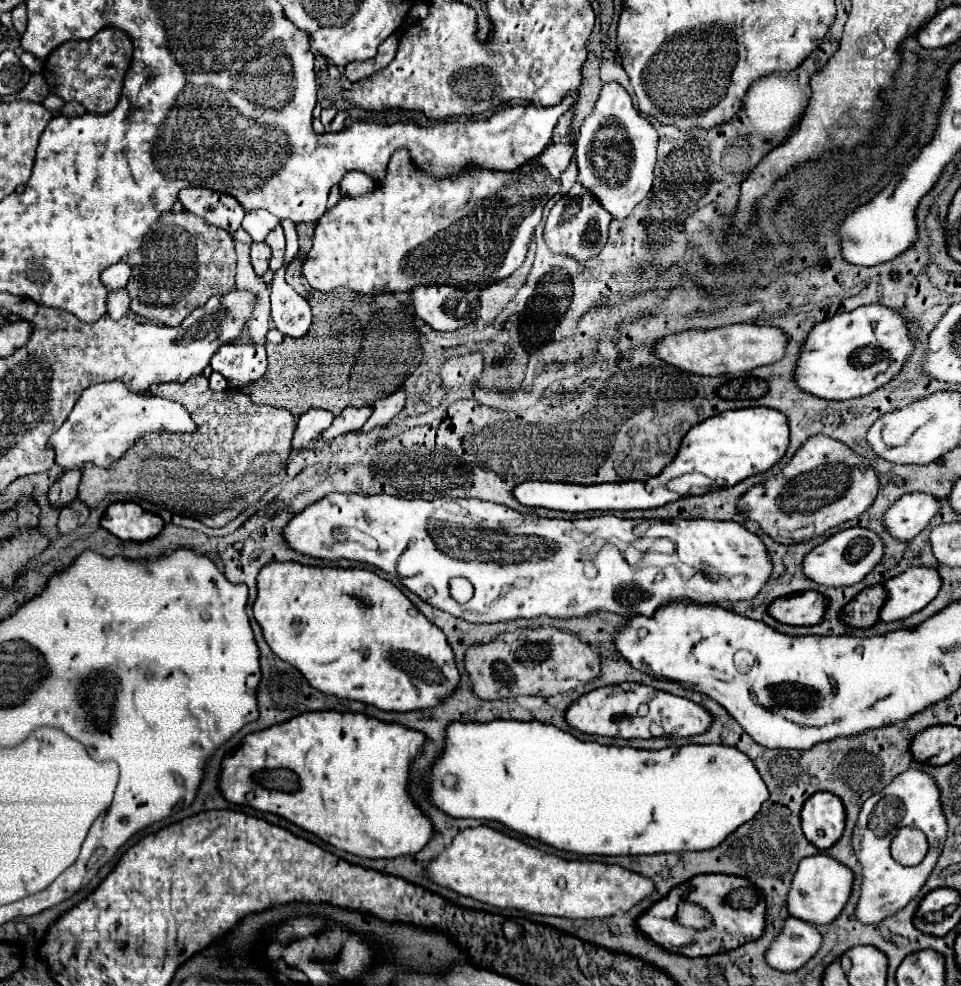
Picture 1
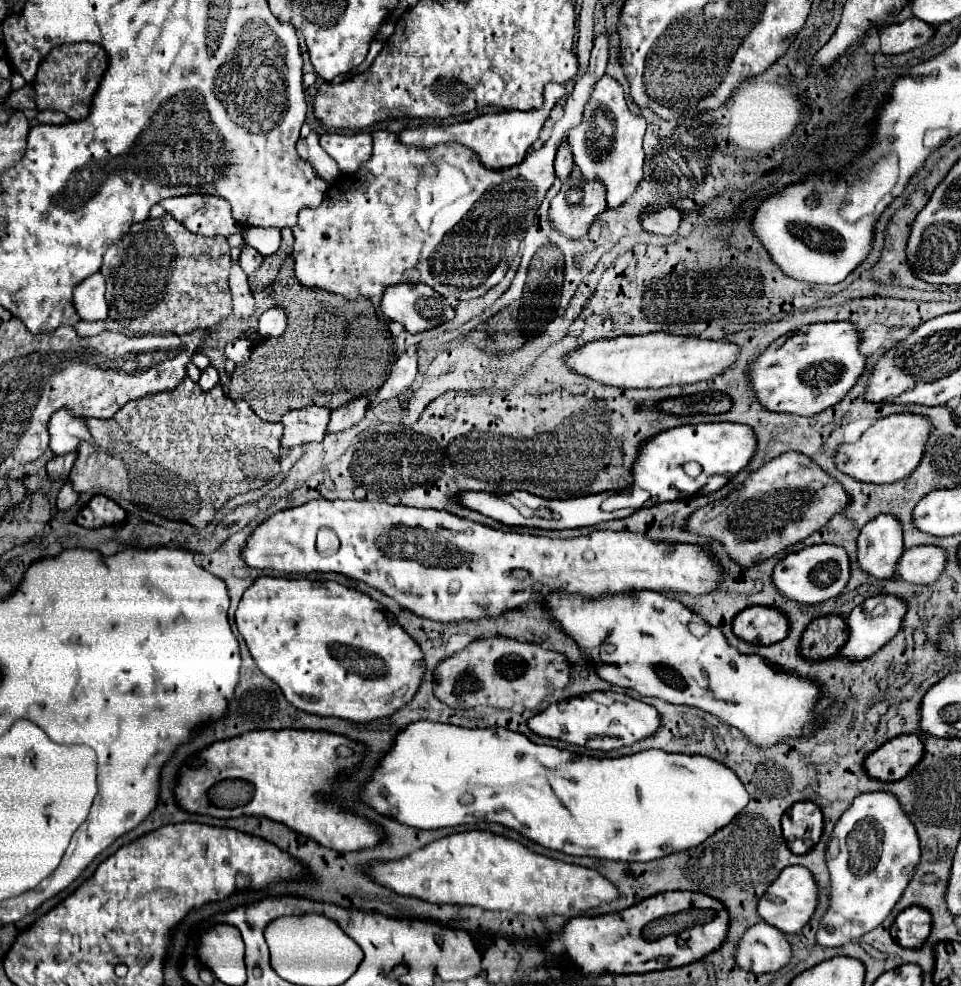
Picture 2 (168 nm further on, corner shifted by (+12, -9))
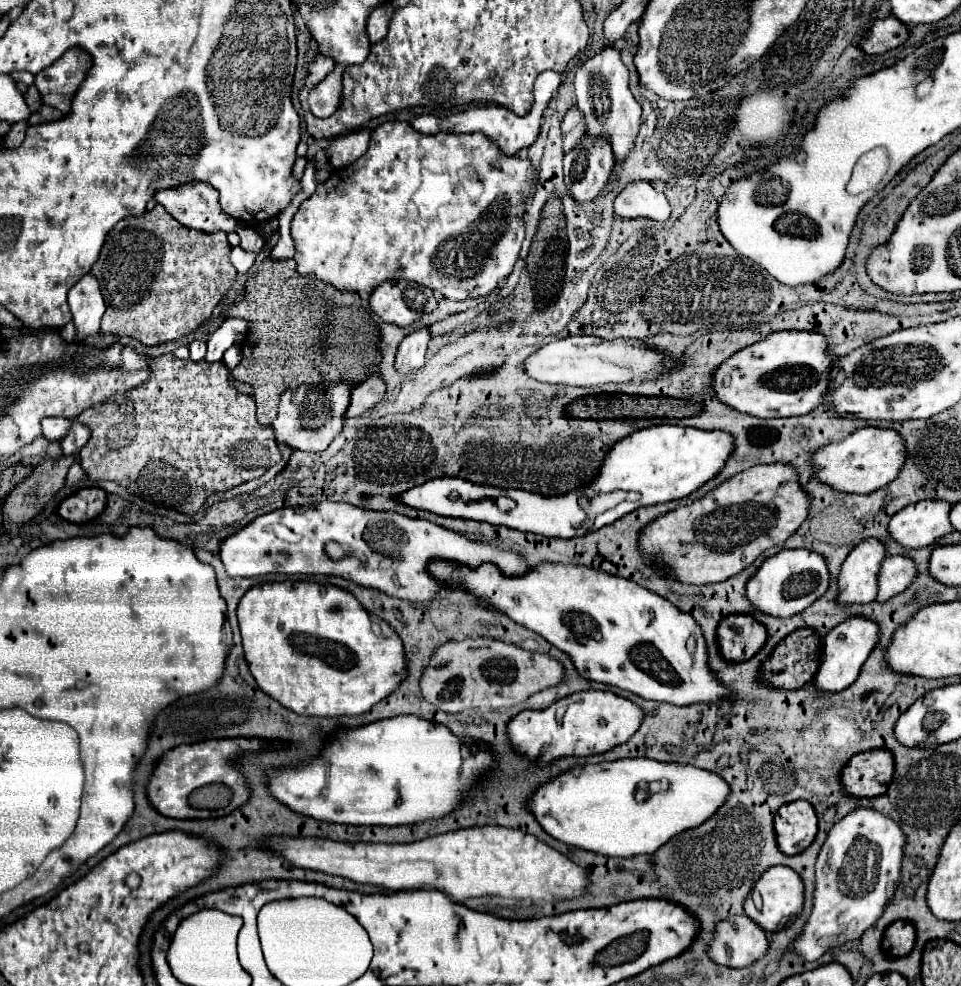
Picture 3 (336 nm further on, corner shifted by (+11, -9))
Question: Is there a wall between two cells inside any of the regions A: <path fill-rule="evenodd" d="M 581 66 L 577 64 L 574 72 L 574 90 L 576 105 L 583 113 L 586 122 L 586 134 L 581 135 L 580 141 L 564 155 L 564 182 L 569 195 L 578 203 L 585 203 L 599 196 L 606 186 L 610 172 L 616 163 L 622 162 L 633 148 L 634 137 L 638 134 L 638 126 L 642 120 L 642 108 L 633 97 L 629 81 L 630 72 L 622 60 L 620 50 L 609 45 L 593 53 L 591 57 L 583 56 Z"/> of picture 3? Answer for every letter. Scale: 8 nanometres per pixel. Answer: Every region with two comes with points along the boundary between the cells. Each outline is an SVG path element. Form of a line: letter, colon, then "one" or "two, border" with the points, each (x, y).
A: two, border (586, 133), (604, 135), (611, 145), (612, 154), (616, 162)

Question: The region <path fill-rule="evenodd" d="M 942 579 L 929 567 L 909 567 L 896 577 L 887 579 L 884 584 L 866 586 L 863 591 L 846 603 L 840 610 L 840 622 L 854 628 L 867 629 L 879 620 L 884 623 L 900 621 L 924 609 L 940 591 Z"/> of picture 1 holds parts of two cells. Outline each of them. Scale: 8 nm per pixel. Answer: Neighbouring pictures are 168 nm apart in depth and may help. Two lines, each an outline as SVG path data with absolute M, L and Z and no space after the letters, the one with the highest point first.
M909 567L883 584L886 595L878 615L884 623L900 621L924 609L940 591L942 579L929 567Z
M883 584L866 586L840 610L840 622L867 629L879 621L879 611L886 600Z

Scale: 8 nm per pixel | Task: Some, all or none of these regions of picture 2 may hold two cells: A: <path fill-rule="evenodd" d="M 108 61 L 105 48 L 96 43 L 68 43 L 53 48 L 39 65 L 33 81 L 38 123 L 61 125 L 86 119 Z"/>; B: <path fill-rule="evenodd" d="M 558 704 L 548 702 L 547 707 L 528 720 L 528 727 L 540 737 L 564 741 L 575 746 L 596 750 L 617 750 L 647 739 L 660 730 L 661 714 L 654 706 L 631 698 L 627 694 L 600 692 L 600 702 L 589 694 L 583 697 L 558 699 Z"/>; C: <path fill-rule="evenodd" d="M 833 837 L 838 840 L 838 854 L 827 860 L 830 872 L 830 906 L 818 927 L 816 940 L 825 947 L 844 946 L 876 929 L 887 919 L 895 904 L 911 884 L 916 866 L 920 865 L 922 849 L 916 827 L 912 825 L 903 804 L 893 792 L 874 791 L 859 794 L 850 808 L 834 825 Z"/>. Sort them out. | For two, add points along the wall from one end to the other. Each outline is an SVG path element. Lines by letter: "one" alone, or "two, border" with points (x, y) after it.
A: two, border (39, 111), (45, 109), (58, 110), (69, 120)
B: one
C: one

